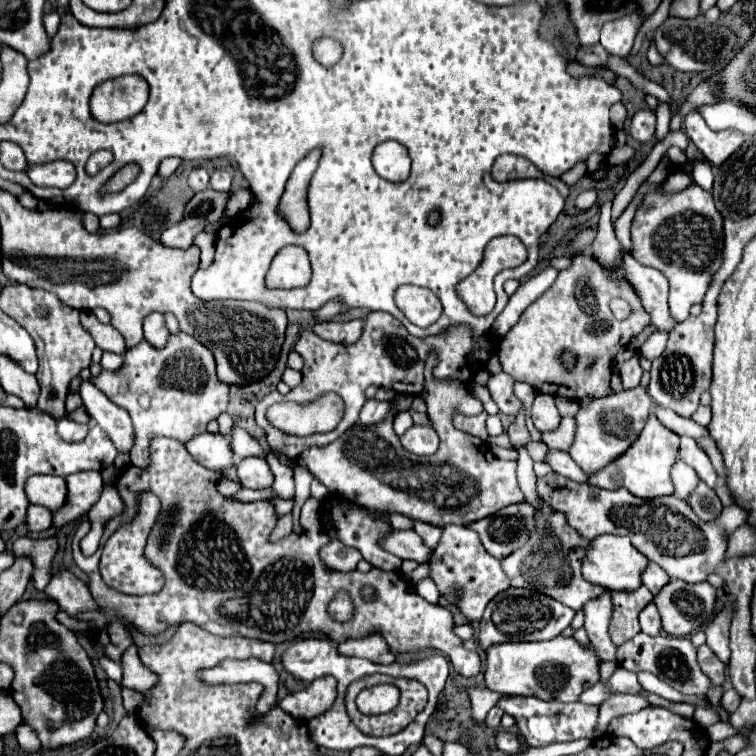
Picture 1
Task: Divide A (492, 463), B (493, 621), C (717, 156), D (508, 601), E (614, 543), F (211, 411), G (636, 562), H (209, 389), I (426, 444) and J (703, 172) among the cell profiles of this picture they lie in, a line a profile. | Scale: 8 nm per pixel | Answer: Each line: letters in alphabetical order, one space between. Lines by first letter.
A
B D
C
E G
F H
I
J

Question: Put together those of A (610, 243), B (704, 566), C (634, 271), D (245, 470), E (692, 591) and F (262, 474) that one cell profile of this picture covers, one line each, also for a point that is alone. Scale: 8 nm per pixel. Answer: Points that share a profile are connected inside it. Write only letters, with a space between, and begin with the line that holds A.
A
B
C
D F
E

